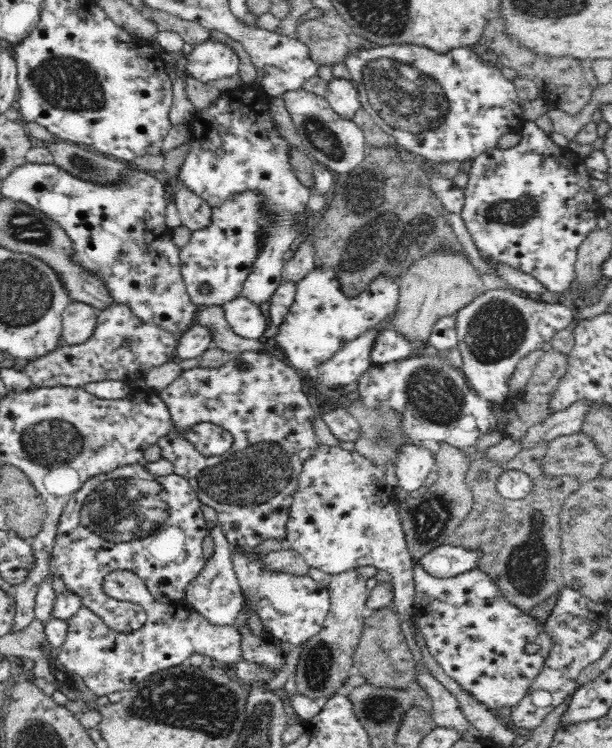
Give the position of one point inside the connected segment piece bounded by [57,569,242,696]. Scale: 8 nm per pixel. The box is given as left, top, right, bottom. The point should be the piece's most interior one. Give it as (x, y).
(109, 661)

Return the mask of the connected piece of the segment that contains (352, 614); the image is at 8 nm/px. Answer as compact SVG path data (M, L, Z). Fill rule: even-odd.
M356 569L331 575L328 586L330 610L324 619L322 630L310 638L301 649L295 675L296 690L312 700L325 700L343 691L346 678L352 674L352 654L360 642L367 615L369 590L366 578Z

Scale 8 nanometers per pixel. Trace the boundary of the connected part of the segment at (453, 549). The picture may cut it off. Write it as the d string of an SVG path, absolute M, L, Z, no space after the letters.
M448 543L429 550L419 562L431 576L452 578L477 569L479 555L479 551Z

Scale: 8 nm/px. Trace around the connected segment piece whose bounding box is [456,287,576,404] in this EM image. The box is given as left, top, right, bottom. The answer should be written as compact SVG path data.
M509 288L485 290L470 305L464 306L456 315L457 347L462 354L461 373L467 384L483 399L491 403L506 403L513 396L508 389L508 380L518 362L530 352L542 349L544 342L549 342L557 333L569 326L576 317L576 309L557 304L548 304L544 298L527 298L523 293Z

